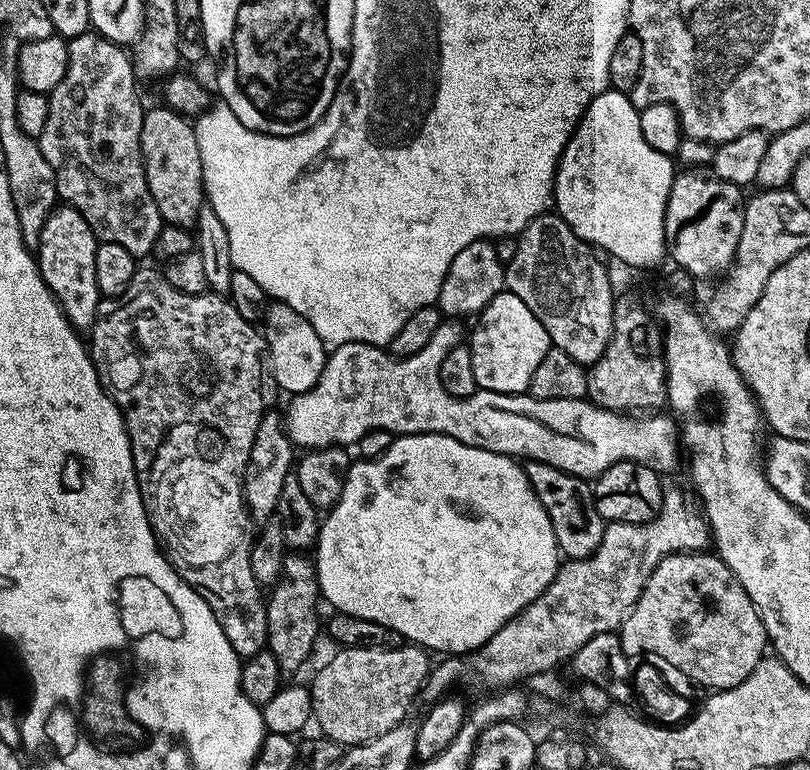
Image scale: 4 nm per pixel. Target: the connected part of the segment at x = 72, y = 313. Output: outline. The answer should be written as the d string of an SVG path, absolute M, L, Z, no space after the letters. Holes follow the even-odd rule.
M57 206L46 218L38 245L40 273L48 289L56 295L68 321L77 330L91 329L101 302L98 278L94 278L94 254L98 241L92 227L76 208ZM40 251L40 252L39 252Z

